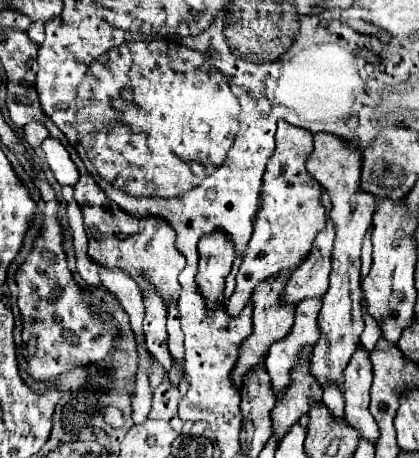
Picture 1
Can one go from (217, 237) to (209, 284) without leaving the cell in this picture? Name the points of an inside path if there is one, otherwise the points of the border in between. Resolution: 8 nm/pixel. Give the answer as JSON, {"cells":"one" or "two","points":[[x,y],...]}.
{"cells":"one","points":[[218,266],[202,279],[207,285]]}

